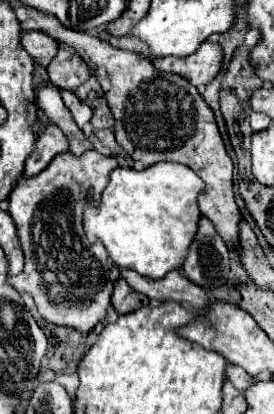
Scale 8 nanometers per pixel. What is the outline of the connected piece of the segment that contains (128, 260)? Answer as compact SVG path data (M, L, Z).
M156 163L142 171L116 167L110 173L100 207L86 205L84 227L88 239L102 241L118 267L160 279L168 271L180 269L188 255L200 221L196 199L202 193L204 181L180 163Z

